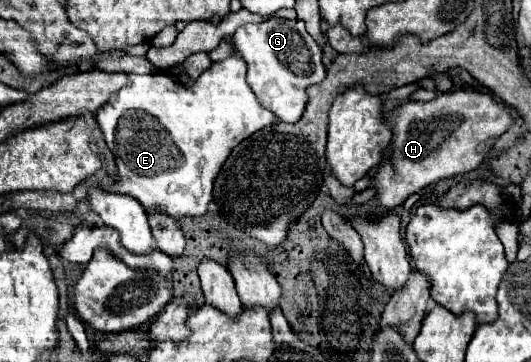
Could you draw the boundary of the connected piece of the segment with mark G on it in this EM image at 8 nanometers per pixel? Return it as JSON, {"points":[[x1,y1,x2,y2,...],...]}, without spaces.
{"points":[[272,16,262,24,244,24,232,34,232,44,248,64,248,84,258,102,282,122,296,122,306,106,306,88,326,76,322,50,306,32,304,22]]}

